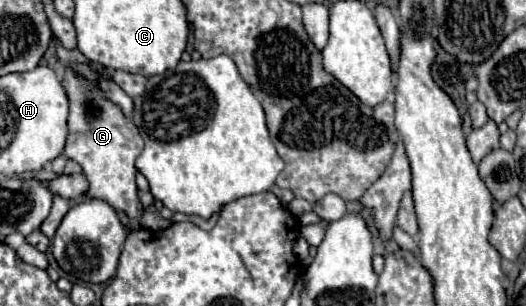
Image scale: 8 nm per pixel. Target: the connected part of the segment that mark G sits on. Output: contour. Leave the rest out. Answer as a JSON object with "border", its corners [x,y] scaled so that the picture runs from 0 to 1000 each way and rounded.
{"border":[[[131,216],[120,248],[120,288],[131,320],[131,444],[124,510],[158,542],[158,569],[173,601],[165,627],[169,641],[192,647],[215,680],[234,686],[249,712],[249,745],[264,745],[264,706],[272,693],[257,608],[257,516],[272,490],[264,425],[249,392],[241,392],[219,333],[200,320],[188,261],[165,261]]]}

